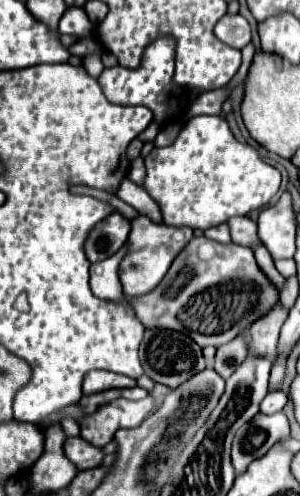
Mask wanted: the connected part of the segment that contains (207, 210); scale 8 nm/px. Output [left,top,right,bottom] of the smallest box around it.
[142,116,280,230]

